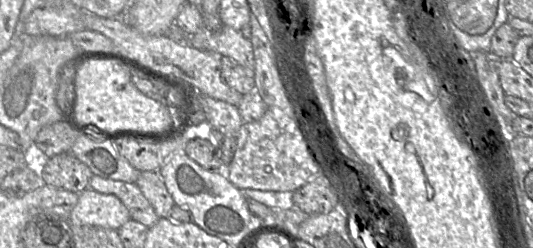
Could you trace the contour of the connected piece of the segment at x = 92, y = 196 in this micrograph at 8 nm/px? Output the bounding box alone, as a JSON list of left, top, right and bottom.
[68,188,129,230]

